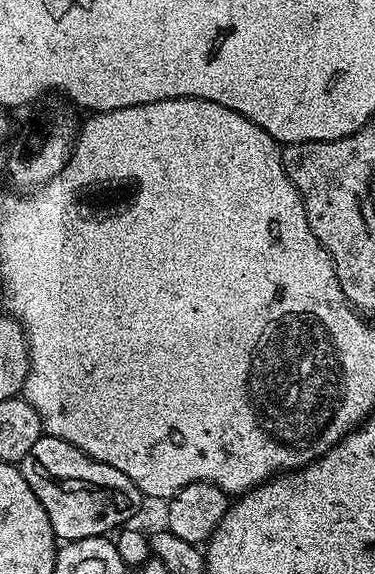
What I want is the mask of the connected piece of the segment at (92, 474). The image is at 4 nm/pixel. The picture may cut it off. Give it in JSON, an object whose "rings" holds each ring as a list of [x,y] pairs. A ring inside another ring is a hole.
{"rings":[[[42,434],[18,467],[38,502],[42,502],[42,510],[46,510],[46,518],[50,518],[50,526],[60,542],[111,533],[127,525],[142,503],[138,486],[122,470],[90,458],[62,438]]]}

